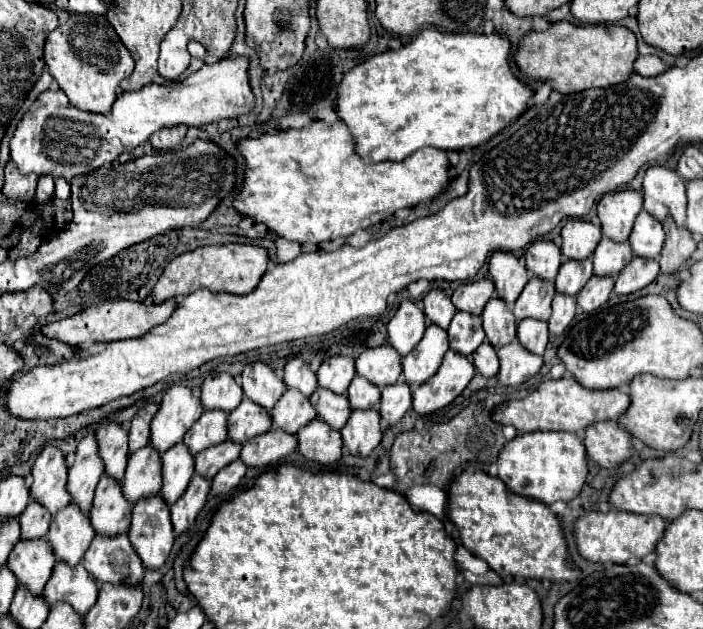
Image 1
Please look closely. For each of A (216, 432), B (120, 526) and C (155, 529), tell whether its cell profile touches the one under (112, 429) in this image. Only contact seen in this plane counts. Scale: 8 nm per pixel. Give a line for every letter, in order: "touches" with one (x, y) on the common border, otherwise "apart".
A: apart
B: touches (112, 476)
C: apart

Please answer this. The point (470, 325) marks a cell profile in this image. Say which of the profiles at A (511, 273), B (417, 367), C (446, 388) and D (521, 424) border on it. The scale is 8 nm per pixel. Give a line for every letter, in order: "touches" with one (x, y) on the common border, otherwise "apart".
A: apart
B: touches (447, 339)
C: touches (459, 352)
D: apart

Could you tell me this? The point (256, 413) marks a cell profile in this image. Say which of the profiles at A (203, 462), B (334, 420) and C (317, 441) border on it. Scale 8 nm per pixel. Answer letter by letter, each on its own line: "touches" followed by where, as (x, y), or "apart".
A: touches (234, 440)
B: apart
C: apart

